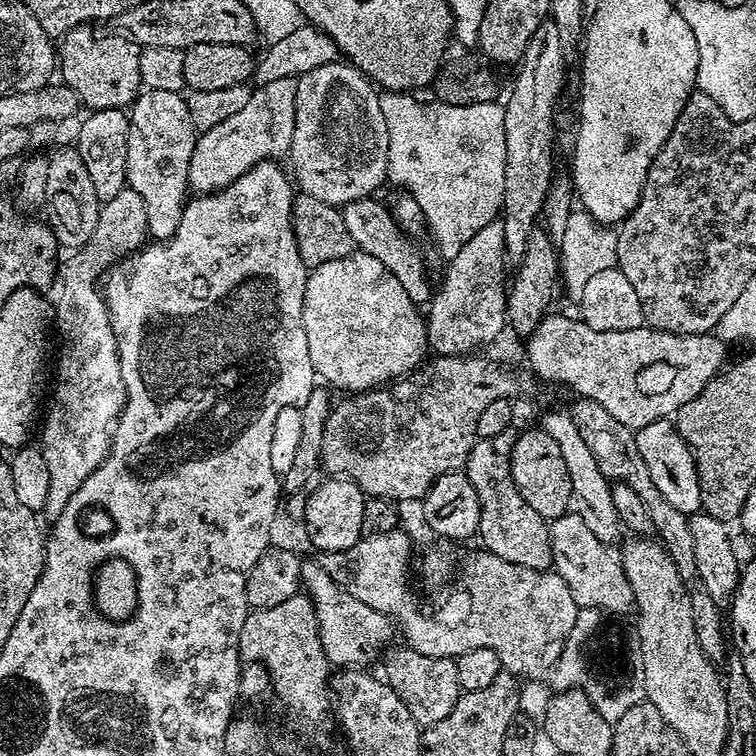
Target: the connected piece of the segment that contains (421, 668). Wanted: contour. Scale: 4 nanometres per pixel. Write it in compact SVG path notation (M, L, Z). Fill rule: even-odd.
M392 646L383 653L384 660L383 679L402 698L406 710L414 718L414 722L421 726L437 724L454 710L454 702L462 695L462 689L458 682L458 666L451 656L434 658L433 656L423 656L407 646L396 648Z

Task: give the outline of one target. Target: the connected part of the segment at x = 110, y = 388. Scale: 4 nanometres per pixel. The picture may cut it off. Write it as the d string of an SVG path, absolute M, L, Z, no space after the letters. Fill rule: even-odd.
M126 186L114 198L103 201L100 205L100 213L98 214L98 226L95 227L94 234L91 235L90 240L86 242L84 248L75 249L71 253L72 256L68 261L63 261L62 267L58 272L58 288L60 284L60 293L57 294L56 300L54 296L54 328L55 331L60 331L60 361L56 364L56 385L52 388L52 401L47 401L46 411L42 416L42 424L44 420L44 429L40 432L39 447L42 449L46 462L50 466L50 494L44 496L43 511L49 512L52 518L60 515L60 511L66 506L66 502L78 490L78 486L82 486L82 482L86 482L86 478L90 478L90 474L94 474L94 470L98 470L98 466L104 459L107 458L108 452L112 449L112 434L116 431L116 424L120 421L120 411L124 408L124 400L128 395L126 394L126 386L122 378L122 366L120 365L120 351L118 350L118 342L116 335L112 329L112 318L108 312L108 303L104 300L101 289L98 287L98 280L96 284L96 276L103 277L117 262L125 256L131 257L133 254L145 247L146 241L149 239L147 228L146 206L142 197L139 196L132 188Z

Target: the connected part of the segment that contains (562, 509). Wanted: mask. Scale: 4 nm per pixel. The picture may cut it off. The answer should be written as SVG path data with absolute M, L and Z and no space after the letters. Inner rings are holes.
M533 426L529 432L521 431L517 435L510 458L510 474L522 498L526 498L526 502L534 506L534 510L538 510L538 514L545 520L557 520L569 511L573 498L570 474L566 474L566 458L562 458L558 442L554 442L554 438L550 438L550 434L546 434L542 428Z

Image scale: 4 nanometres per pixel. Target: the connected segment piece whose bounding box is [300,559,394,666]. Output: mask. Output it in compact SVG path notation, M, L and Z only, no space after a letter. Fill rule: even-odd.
M305 559L301 563L300 583L316 608L316 617L320 619L320 637L324 639L324 653L328 655L333 665L368 666L376 655L377 659L393 643L394 621L392 617L346 594L315 559Z

